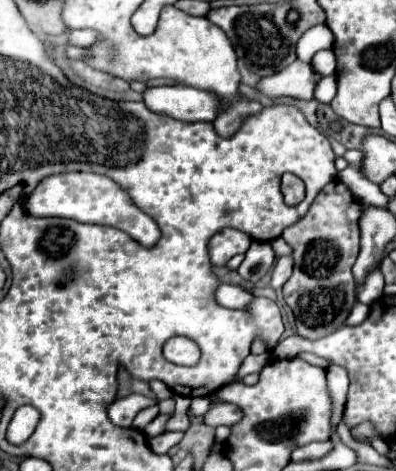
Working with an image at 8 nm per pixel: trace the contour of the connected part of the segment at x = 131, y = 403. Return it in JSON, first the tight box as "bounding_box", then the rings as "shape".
{"bounding_box":[107,395,157,427],"shape":[[[129,395],[129,397],[121,397],[115,399],[109,407],[107,407],[107,417],[111,419],[113,425],[117,427],[131,427],[135,415],[143,409],[157,403],[155,399],[143,397],[143,395]]]}

